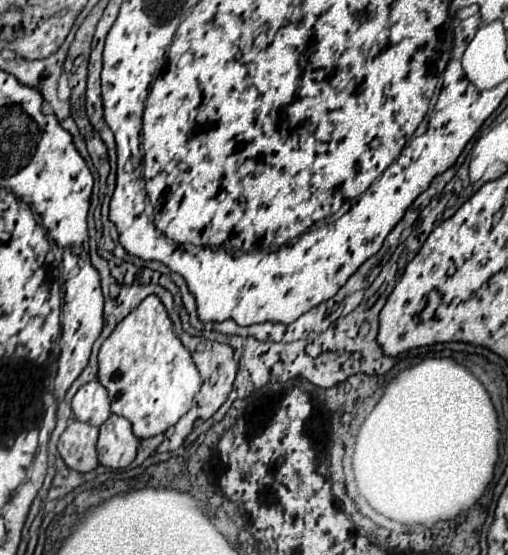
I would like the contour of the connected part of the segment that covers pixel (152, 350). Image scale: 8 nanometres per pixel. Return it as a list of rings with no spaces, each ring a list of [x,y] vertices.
[[[147,296],[103,342],[99,352],[99,382],[109,392],[111,412],[127,418],[139,440],[163,434],[189,412],[193,396],[201,388],[201,376],[157,296]]]

